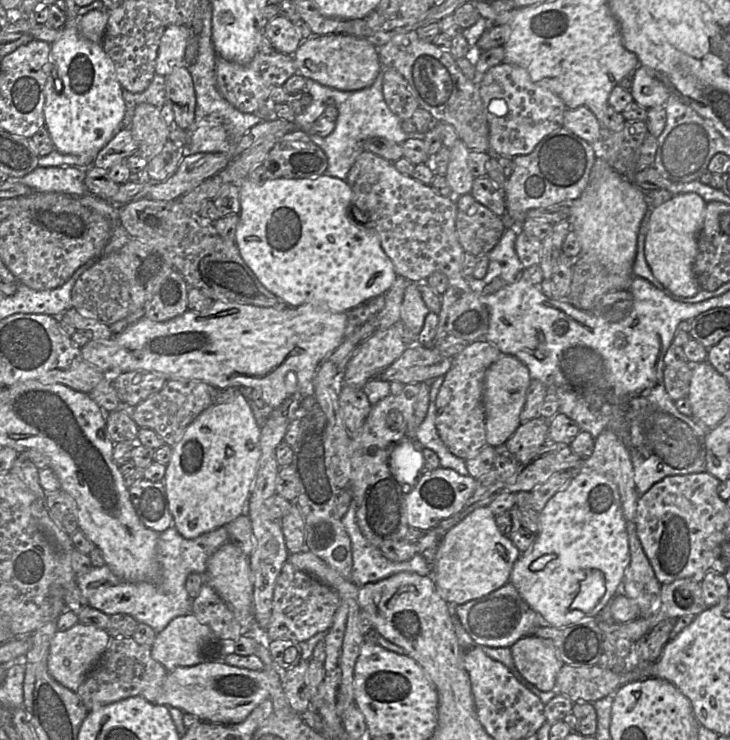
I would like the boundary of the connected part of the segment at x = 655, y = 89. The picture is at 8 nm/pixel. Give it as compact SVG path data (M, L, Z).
M639 65L634 70L633 85L630 90L633 101L645 109L664 106L670 93L648 68Z

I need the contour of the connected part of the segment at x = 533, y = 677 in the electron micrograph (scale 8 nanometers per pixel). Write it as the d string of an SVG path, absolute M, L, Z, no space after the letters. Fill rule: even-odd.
M528 635L510 649L515 666L525 680L543 692L556 690L556 678L564 663L551 644Z

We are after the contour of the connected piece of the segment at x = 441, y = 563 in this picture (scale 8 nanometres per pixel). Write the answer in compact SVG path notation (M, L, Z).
M480 507L448 530L439 542L432 579L441 597L451 606L482 598L510 582L514 563L521 552L503 536L488 507Z

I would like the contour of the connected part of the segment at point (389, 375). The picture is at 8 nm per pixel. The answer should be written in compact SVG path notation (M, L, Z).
M419 343L408 345L402 355L377 377L384 381L398 381L402 384L432 382L446 375L453 358L442 356L435 347Z

